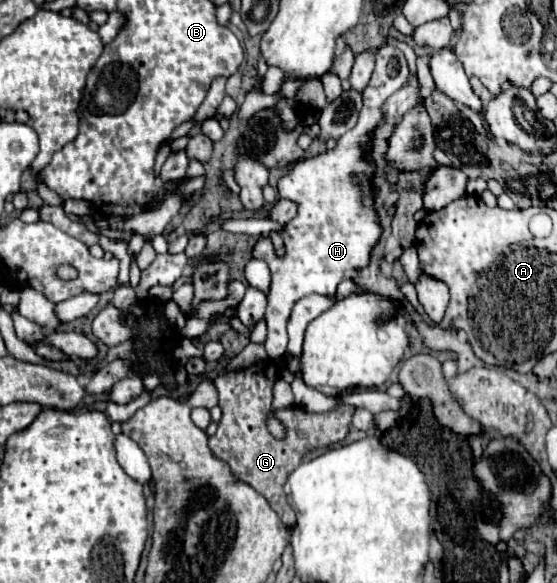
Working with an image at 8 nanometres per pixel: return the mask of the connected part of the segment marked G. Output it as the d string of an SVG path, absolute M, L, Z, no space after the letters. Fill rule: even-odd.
M273 361L255 363L247 369L225 373L223 377L217 377L213 383L219 393L219 407L223 411L223 417L219 421L217 433L211 437L211 449L219 459L225 459L235 473L237 479L249 483L253 489L257 489L261 495L265 495L271 503L271 507L279 513L281 521L287 527L295 525L295 513L291 505L287 503L287 495L283 493L283 485L289 477L289 473L301 463L305 453L317 447L329 447L333 443L339 443L347 437L351 427L351 417L355 413L355 407L341 405L339 409L333 409L329 413L307 413L301 407L287 407L287 409L273 409L273 383L279 379L279 367ZM275 415L283 427L285 437L275 439L267 429L267 417Z

